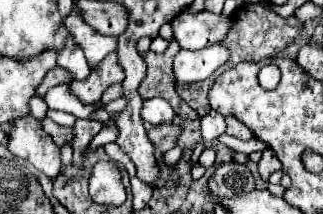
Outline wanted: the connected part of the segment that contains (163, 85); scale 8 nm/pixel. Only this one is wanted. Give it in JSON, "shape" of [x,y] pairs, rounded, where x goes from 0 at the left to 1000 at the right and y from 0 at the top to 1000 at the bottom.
{"shape":[[[545,187],[526,196],[520,234],[508,252],[483,252],[458,234],[446,252],[452,290],[452,364],[440,374],[427,430],[446,467],[495,449],[526,477],[526,402],[539,402],[539,355],[533,355],[533,280],[551,252],[551,206]]]}

